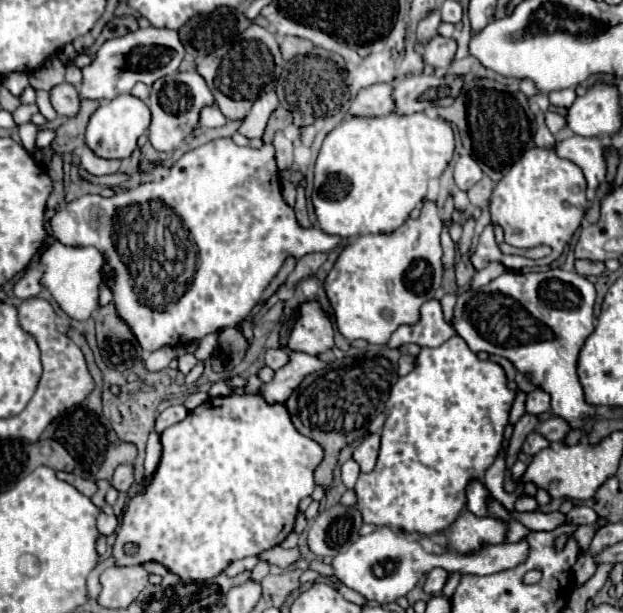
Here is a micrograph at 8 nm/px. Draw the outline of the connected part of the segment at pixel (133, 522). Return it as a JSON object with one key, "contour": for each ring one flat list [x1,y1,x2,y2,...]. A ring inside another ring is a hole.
{"contour":[[259,393,205,401,181,423,169,427,161,435,161,445,163,455,151,483,125,507,113,555,123,565,159,561,187,581,213,579,231,561,279,545,293,531,299,501,313,493,313,471,323,459,319,443,295,431,285,405,267,405],[127,543,137,545,133,555,125,553]]}

